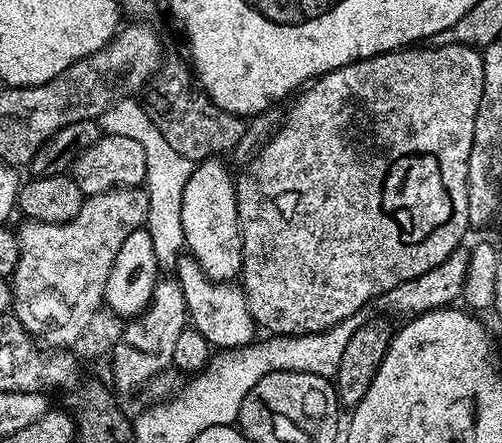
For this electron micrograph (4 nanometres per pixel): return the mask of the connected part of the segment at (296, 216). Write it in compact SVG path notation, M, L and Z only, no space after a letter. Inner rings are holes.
M433 43L423 44L421 47L403 47L401 49L392 49L388 53L377 53L374 57L365 57L362 61L353 61L339 69L333 69L330 73L326 73L307 84L305 88L297 94L298 98L294 101L294 106L290 109L290 114L285 114L284 120L274 131L274 136L263 145L262 150L245 166L246 169L242 174L236 177L236 192L238 194L238 222L242 228L242 272L240 274L240 284L244 292L246 292L246 302L248 303L248 311L252 315L255 326L259 330L267 329L267 334L281 335L283 337L301 337L304 333L324 333L327 329L338 325L344 319L348 319L353 313L361 313L369 306L377 297L381 297L384 293L390 293L392 287L396 287L400 283L404 283L408 279L416 279L420 275L424 275L424 271L432 271L440 263L444 263L444 259L448 259L448 255L452 255L454 249L459 248L463 244L462 236L471 228L468 215L468 157L472 152L472 139L476 131L476 111L480 111L480 95L484 95L484 63L479 50L473 49L470 45L440 45ZM406 141L414 141L416 149L406 149ZM394 149L406 149L406 153L398 153L398 157L394 157ZM400 165L420 165L420 169L435 169L438 167L438 187L430 185L426 179L434 179L436 173L418 173L420 179L424 183L420 183L420 187L402 187L404 183L400 183L398 187L398 167Z

